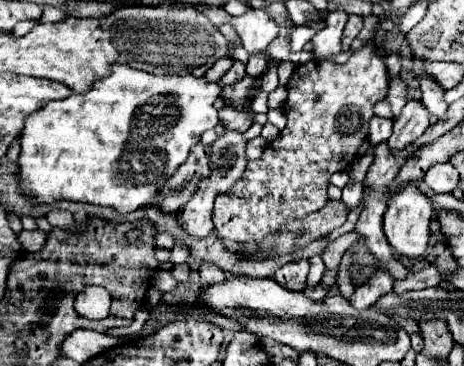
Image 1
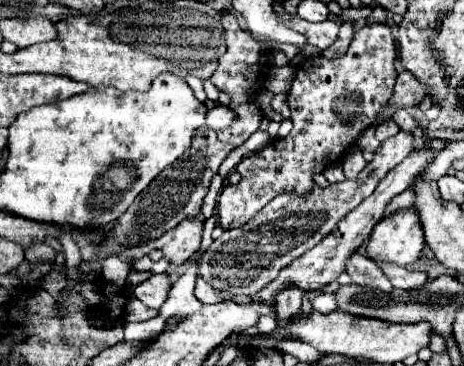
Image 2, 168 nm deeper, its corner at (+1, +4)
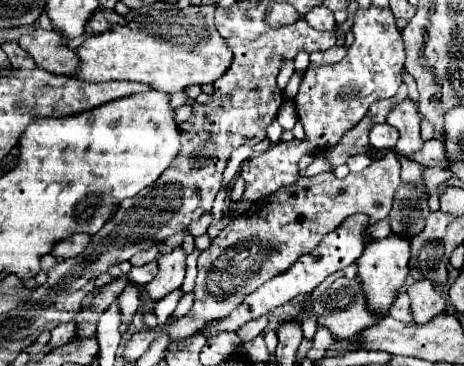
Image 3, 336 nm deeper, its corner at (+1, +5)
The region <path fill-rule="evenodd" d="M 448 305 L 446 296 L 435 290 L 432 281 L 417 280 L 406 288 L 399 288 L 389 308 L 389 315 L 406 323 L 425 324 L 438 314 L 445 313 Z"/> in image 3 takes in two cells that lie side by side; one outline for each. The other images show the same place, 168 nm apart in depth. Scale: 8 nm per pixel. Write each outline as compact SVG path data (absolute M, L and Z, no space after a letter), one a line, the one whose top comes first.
M417 280L406 288L407 298L410 300L410 313L413 323L425 324L438 314L445 313L448 305L446 296L435 290L432 281Z
M402 287L399 288L389 308L389 315L406 323L413 323L412 313L410 313L410 300L404 293Z

